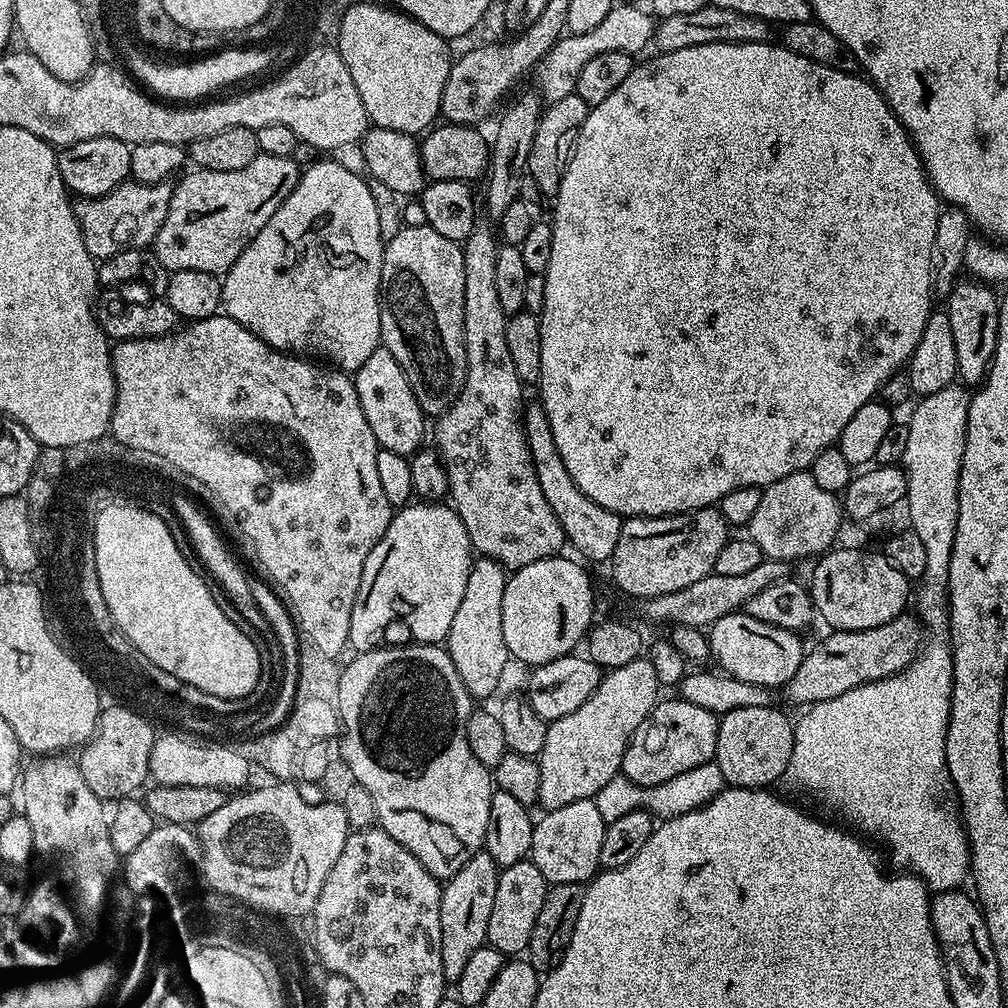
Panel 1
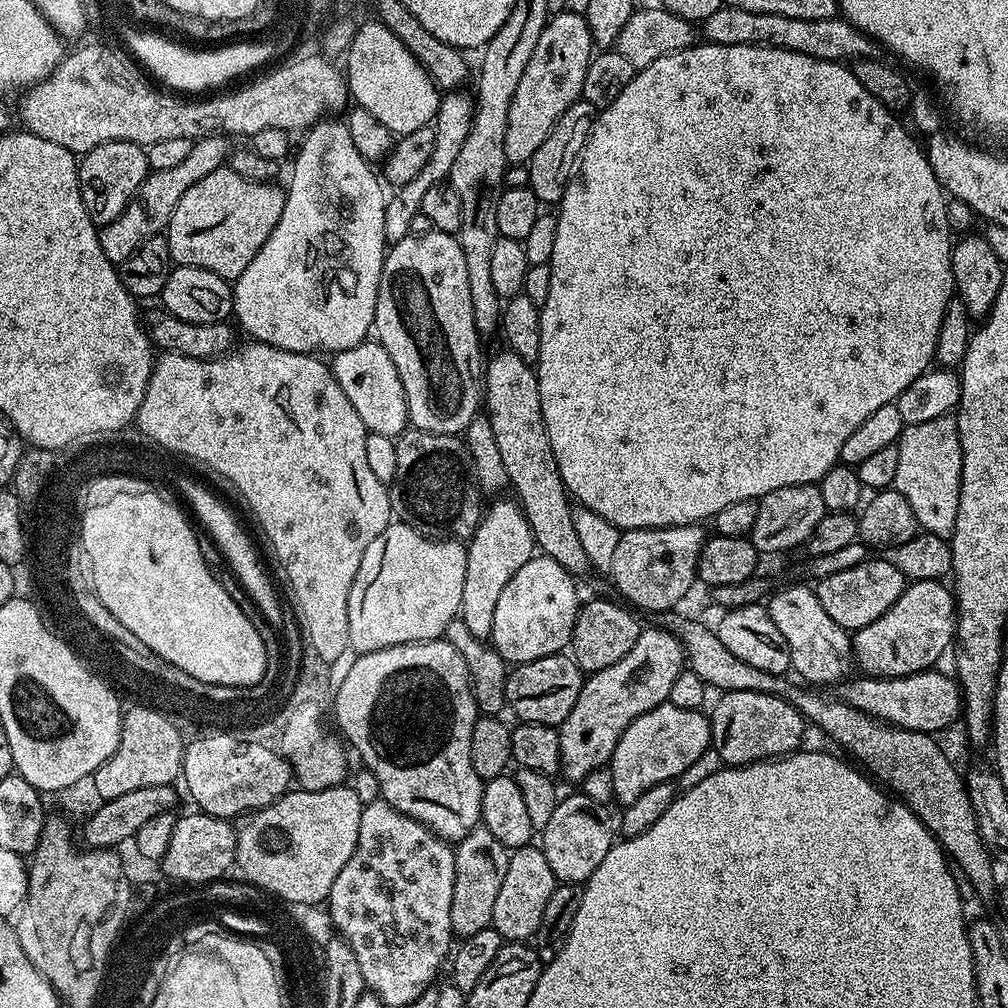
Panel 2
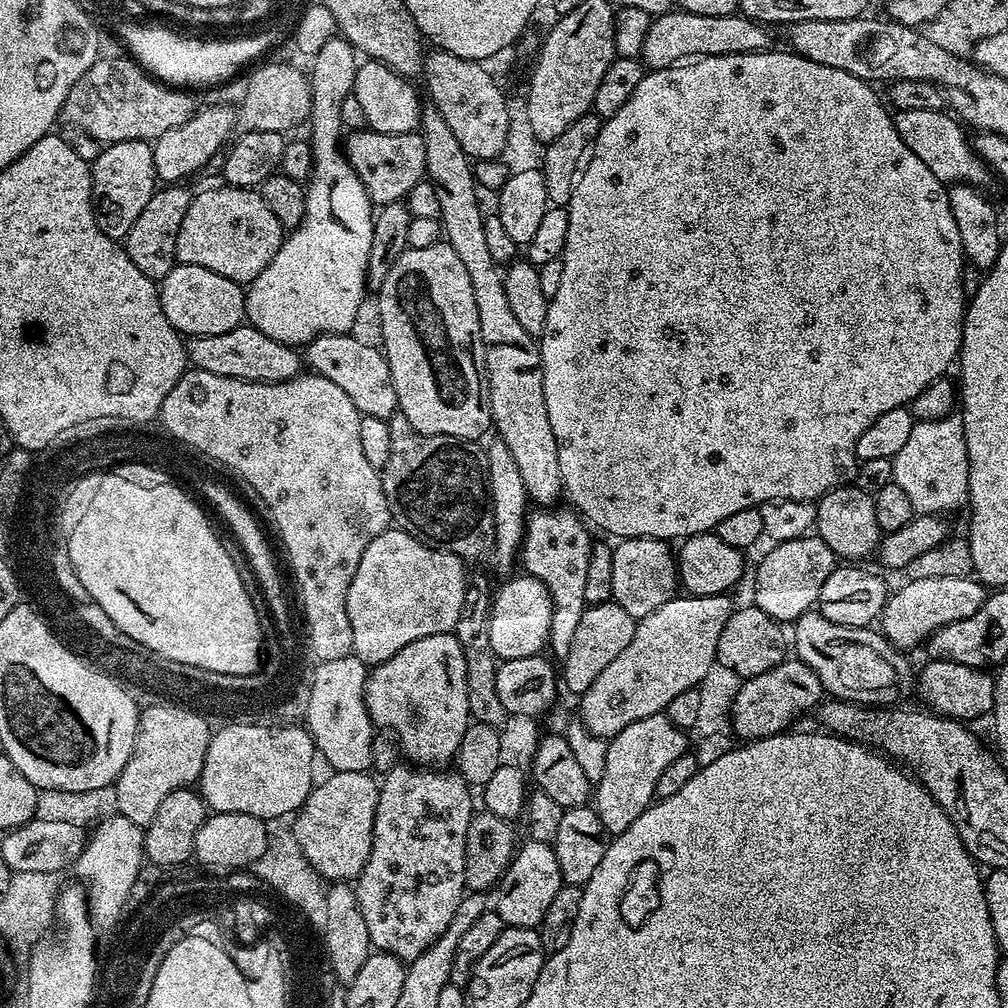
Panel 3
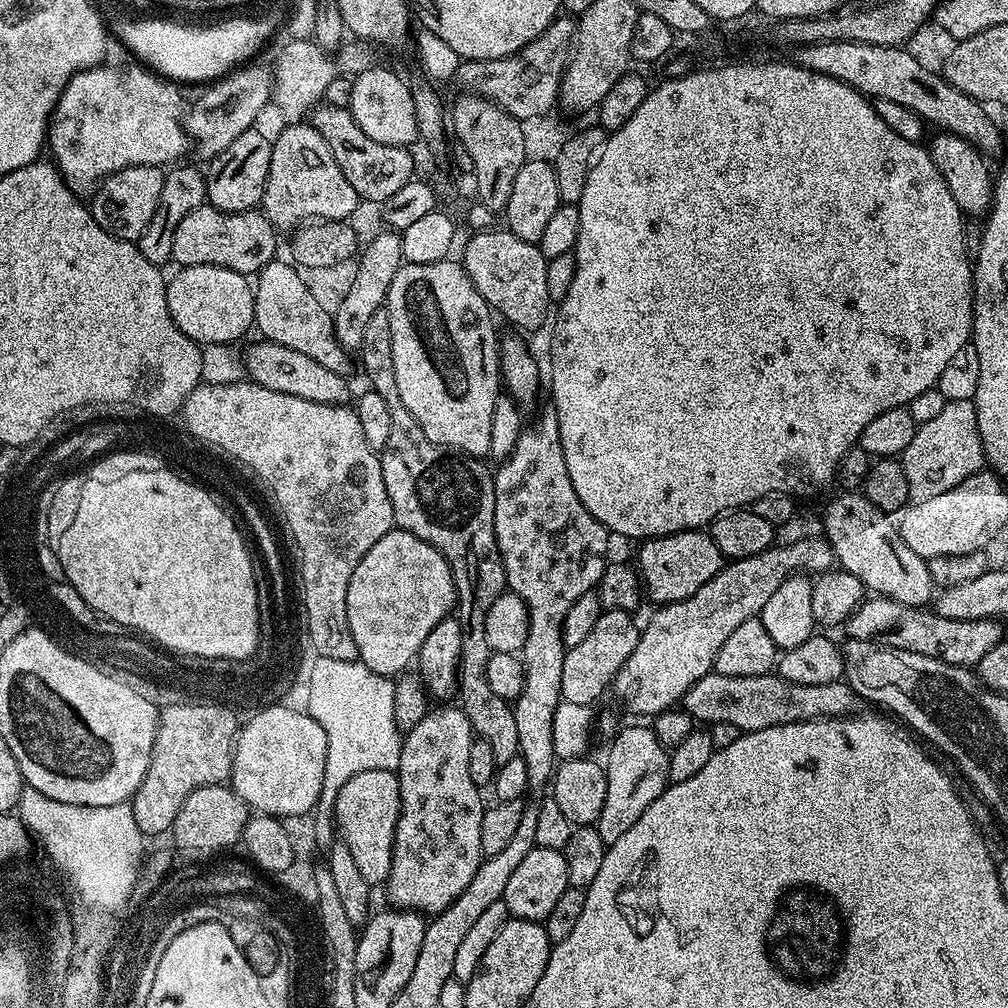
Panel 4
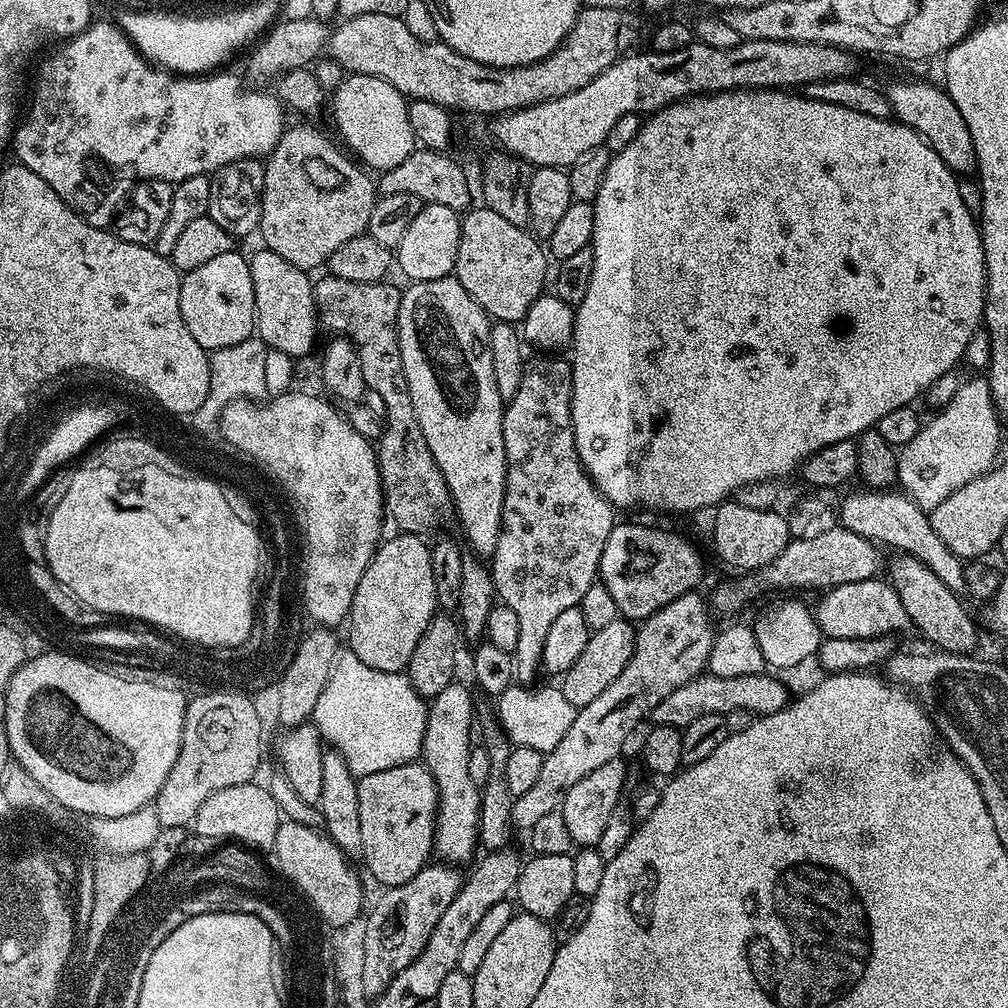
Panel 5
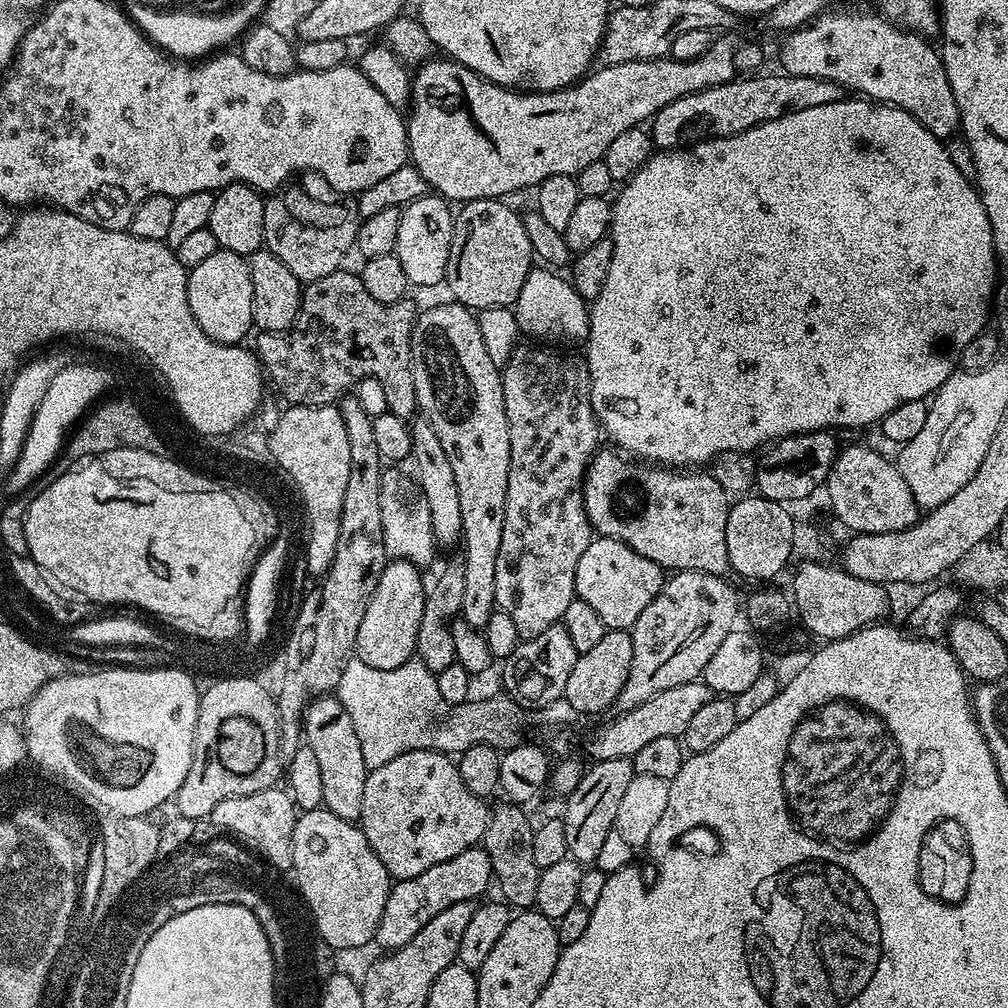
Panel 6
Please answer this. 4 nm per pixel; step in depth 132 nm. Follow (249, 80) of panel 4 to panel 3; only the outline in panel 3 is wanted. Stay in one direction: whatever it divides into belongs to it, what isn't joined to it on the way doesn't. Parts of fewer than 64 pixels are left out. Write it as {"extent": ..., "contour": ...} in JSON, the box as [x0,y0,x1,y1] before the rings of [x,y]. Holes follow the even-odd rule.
{"extent":[151,104,236,185],"contour":[[[208,104],[205,108],[203,105],[191,118],[182,122],[182,126],[170,126],[166,134],[151,141],[157,181],[165,185],[187,181],[187,176],[200,171],[216,151],[219,153],[229,143],[236,131],[236,108],[233,105]]]}

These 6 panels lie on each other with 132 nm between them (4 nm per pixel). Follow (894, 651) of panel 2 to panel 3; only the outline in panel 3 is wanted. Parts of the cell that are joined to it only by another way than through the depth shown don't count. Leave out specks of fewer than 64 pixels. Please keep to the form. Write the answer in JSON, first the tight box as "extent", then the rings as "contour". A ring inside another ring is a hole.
{"extent":[878,576,985,650],"contour":[[[972,576],[908,580],[897,592],[893,591],[889,595],[878,617],[878,624],[893,647],[909,650],[908,648],[916,648],[919,644],[921,647],[942,626],[970,618],[974,610],[983,606],[985,599],[985,585]]]}

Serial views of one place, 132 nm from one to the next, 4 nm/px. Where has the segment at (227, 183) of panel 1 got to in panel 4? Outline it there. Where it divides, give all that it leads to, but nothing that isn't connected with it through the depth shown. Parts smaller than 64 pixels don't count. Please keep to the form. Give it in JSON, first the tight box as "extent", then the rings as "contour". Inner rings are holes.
{"extent":[172,202,278,277],"contour":[[[206,202],[198,210],[190,210],[190,214],[182,218],[178,230],[174,230],[172,260],[178,262],[180,268],[209,264],[251,277],[277,259],[276,239],[278,233],[263,211],[223,212]]]}

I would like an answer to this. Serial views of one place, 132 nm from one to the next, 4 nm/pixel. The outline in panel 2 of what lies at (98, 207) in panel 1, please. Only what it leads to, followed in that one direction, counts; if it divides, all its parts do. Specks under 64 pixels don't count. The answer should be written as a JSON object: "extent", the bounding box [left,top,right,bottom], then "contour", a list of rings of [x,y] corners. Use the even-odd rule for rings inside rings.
{"extent":[99,135,230,266],"contour":[[[225,135],[203,136],[201,140],[193,143],[190,154],[186,154],[186,159],[179,166],[173,166],[170,170],[149,171],[142,186],[138,186],[134,198],[130,198],[126,210],[122,210],[122,214],[118,214],[114,222],[105,224],[99,229],[102,254],[106,254],[106,258],[110,258],[110,262],[118,266],[126,262],[130,254],[134,254],[139,244],[152,236],[161,235],[167,229],[174,214],[174,206],[178,206],[182,194],[186,194],[186,190],[190,190],[194,182],[202,182],[206,174],[214,174],[214,170],[225,167],[230,155],[228,144],[230,140]]]}

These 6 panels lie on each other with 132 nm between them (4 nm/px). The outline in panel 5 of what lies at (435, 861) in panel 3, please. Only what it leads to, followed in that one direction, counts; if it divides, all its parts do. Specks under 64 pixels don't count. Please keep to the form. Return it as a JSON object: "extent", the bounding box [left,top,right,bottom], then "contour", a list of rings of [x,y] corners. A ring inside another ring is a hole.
{"extent":[420,682,480,866],"contour":[[[454,682],[442,690],[442,694],[431,697],[426,718],[426,734],[422,738],[420,756],[422,763],[436,783],[436,833],[432,839],[435,855],[453,866],[463,865],[463,860],[473,859],[472,851],[478,848],[480,835],[480,788],[470,782],[468,756],[473,750],[472,741],[472,696],[461,682]]]}

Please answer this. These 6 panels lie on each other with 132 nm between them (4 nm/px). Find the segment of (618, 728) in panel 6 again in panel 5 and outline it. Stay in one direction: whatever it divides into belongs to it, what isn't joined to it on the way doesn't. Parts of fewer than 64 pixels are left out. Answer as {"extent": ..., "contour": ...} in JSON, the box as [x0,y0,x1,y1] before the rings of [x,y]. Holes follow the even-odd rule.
{"extent":[650,674,790,730],"contour":[[[701,674],[686,682],[686,686],[678,686],[669,696],[662,698],[658,706],[650,713],[652,724],[674,726],[683,730],[694,722],[694,718],[702,718],[702,714],[718,714],[725,716],[734,710],[746,710],[753,717],[769,716],[778,710],[787,708],[790,703],[788,688],[780,680],[769,674],[746,674],[746,678],[718,678],[711,674]]]}

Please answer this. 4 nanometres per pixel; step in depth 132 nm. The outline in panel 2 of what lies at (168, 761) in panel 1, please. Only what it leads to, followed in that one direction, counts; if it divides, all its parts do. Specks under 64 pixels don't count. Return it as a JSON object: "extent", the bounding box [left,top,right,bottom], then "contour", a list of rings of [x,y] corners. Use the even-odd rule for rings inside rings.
{"extent":[182,730,294,818],"contour":[[[216,730],[213,736],[202,736],[192,744],[189,743],[184,750],[184,771],[182,773],[182,784],[188,787],[192,800],[197,809],[205,812],[208,816],[222,816],[225,818],[243,817],[260,808],[270,806],[283,796],[285,792],[293,787],[294,777],[292,768],[282,757],[274,754],[274,750],[266,750],[258,742],[246,742],[239,735],[227,736],[227,731]]]}

